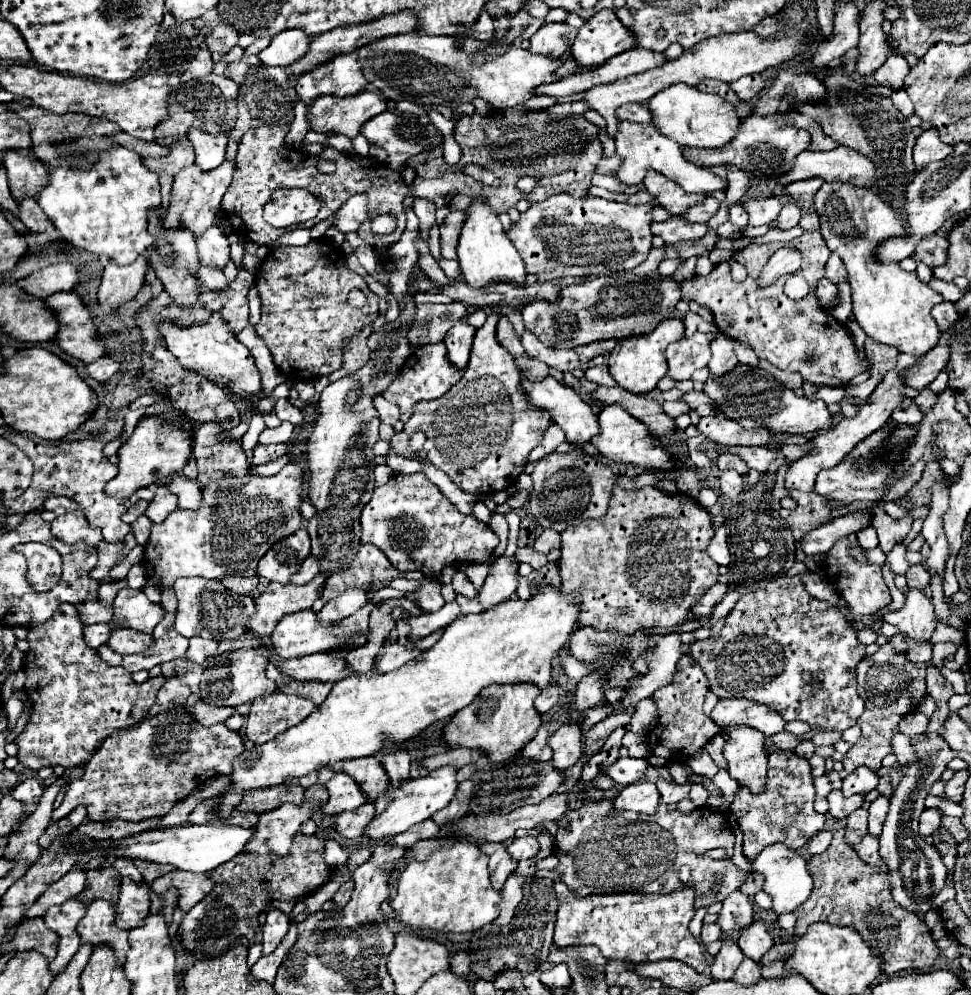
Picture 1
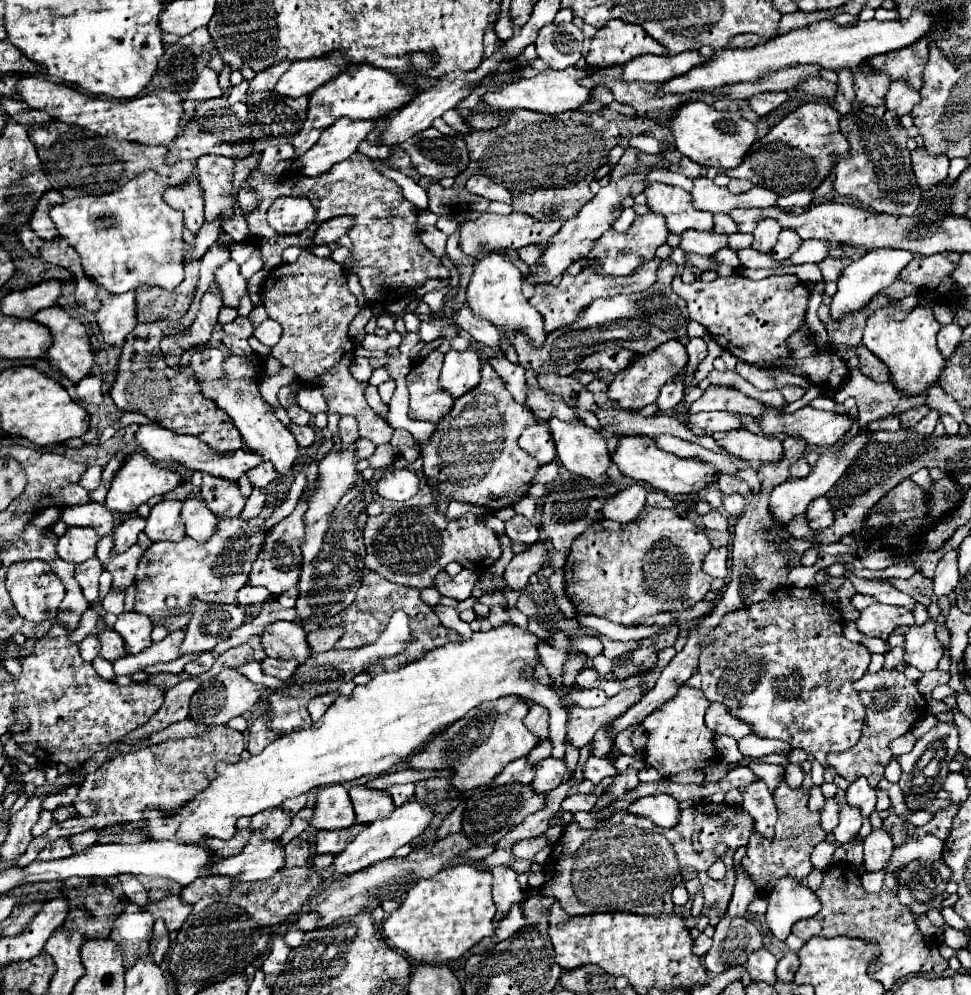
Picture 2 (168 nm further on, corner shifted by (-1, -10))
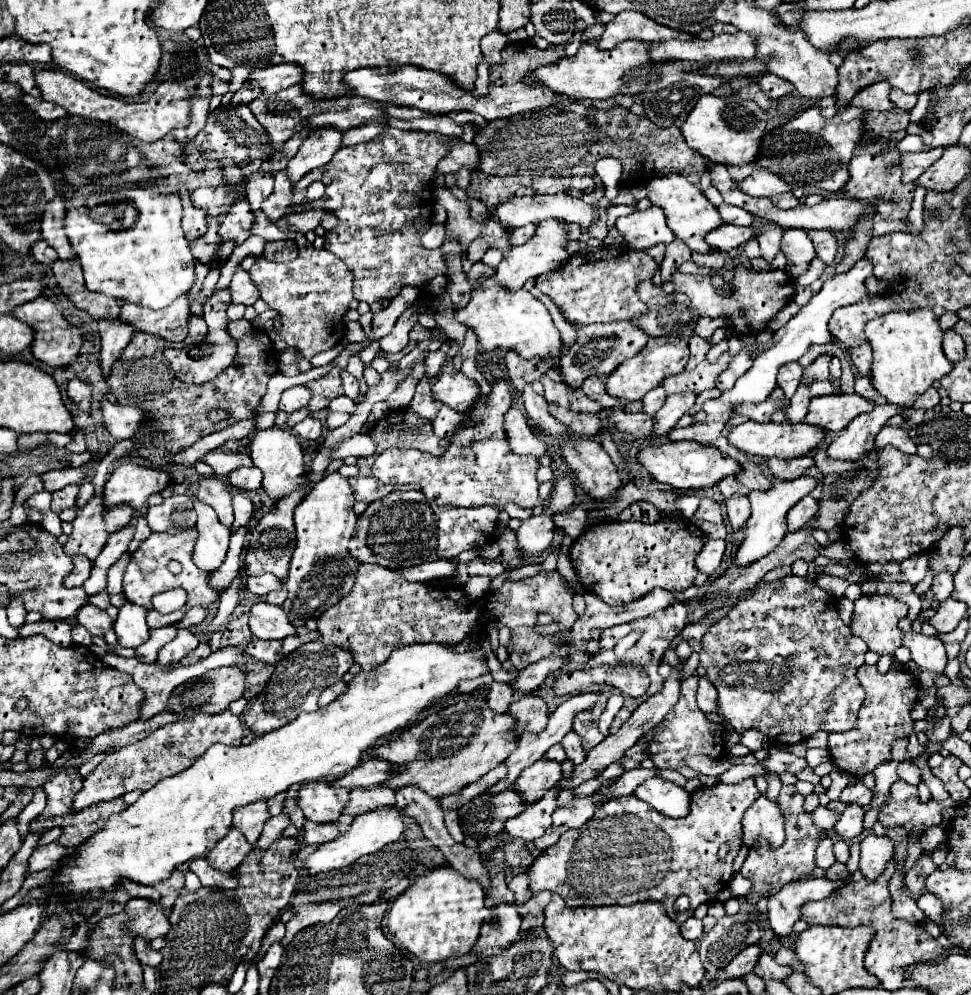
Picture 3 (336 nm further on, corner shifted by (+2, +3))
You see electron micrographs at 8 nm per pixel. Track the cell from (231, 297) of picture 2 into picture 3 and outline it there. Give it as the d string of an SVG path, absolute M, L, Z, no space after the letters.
M238 266L234 270L234 276L232 276L232 282L230 282L228 290L232 294L232 302L234 304L244 304L244 306L254 304L256 298L260 296L260 292L256 290L252 278L248 276L248 272L242 266Z

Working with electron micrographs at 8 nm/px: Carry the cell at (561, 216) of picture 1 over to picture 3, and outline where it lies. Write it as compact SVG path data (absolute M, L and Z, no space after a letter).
M650 206L648 210L636 210L618 218L616 230L622 234L622 246L638 250L652 248L660 242L668 244L674 240L674 234L666 224L666 214L660 210L660 206Z

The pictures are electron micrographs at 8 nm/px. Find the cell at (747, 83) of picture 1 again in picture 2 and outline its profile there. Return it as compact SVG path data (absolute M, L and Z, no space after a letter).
M759 93L749 99L749 105L757 115L767 115L773 109L777 109L781 103L785 103L787 99L789 99L787 93Z

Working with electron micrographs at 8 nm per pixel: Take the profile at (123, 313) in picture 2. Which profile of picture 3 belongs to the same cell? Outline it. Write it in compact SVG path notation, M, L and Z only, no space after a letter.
M100 318L98 320L98 328L100 328L100 338L102 338L102 352L100 352L100 366L104 376L108 374L108 370L112 368L112 364L116 362L116 358L120 358L124 346L130 342L132 334L134 334L134 326L122 322L120 318L108 320L108 318Z

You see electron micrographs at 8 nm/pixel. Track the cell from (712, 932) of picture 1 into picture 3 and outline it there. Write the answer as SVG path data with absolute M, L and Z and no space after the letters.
M688 918L682 926L682 936L686 938L686 940L700 940L702 938L702 934L704 934L704 928L702 928L702 920L698 920L698 918Z

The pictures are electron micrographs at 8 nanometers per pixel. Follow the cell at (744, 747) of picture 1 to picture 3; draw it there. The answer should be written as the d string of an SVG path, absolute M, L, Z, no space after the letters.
M764 794L746 810L742 818L744 836L742 842L746 846L752 846L758 836L766 838L770 846L784 844L784 818L776 802L768 800Z

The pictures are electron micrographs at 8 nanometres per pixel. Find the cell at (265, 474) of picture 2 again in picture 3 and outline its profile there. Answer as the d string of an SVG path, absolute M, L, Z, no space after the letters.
M242 466L242 468L236 468L232 474L230 474L230 480L228 480L232 486L236 488L242 488L242 490L256 490L260 488L260 482L262 482L262 472L256 468L256 466Z

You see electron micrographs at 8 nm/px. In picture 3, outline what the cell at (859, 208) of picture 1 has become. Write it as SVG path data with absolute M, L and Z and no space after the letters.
M916 308L906 312L888 312L866 324L866 338L874 350L872 386L890 402L898 406L912 406L934 380L940 380L952 370L952 362L942 352L942 330L930 308Z

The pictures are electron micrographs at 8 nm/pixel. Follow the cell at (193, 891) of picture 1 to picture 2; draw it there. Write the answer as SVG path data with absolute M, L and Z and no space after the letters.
M171 895L159 903L145 905L145 911L149 911L155 919L165 921L167 931L179 931L179 927L185 923L191 909L193 909L193 905L183 903L181 897L177 897L177 895Z

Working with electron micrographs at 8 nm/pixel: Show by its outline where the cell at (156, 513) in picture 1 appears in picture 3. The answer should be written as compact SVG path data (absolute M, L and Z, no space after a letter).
M170 496L158 506L150 506L146 520L152 532L178 534L196 524L196 512L192 508L192 496Z

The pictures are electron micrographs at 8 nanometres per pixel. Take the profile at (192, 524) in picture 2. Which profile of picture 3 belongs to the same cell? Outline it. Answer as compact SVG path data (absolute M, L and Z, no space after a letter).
M198 498L194 500L194 510L198 514L196 530L200 534L194 548L194 562L202 570L214 572L226 558L230 530L216 518L216 512Z

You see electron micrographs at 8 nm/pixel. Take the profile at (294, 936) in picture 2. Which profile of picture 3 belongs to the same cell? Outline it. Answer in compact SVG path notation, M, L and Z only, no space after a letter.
M283 922L274 924L264 937L262 941L262 946L252 963L259 962L263 958L264 954L266 954L268 948L272 945L272 943L276 941L280 942L283 939L283 937L285 936L285 932L286 928Z

